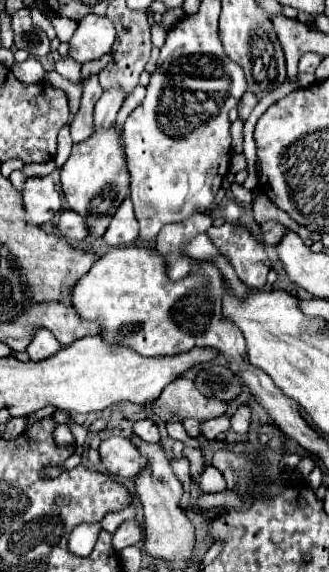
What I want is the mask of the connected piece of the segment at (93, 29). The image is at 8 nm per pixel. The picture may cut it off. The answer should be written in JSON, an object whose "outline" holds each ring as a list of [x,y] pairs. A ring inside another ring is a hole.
{"outline":[[[84,16],[70,40],[70,58],[80,64],[98,60],[102,54],[110,52],[116,38],[114,24],[104,16]]]}

